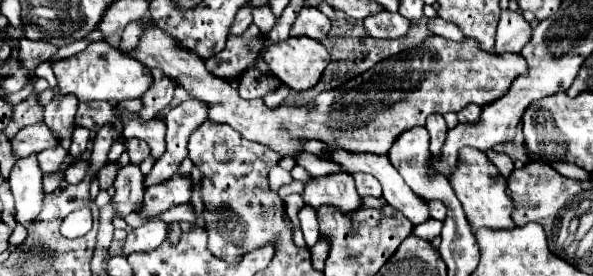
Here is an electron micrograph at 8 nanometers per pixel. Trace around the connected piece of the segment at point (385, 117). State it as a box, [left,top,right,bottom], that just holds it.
[132,27,526,159]

